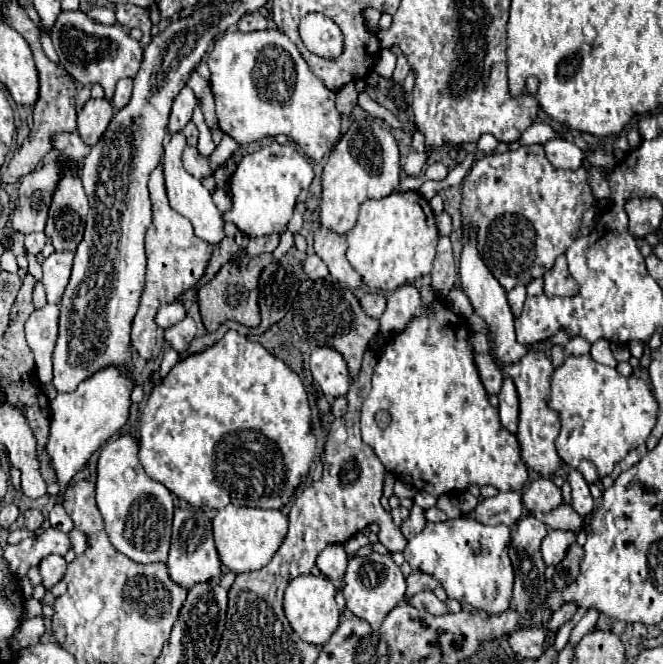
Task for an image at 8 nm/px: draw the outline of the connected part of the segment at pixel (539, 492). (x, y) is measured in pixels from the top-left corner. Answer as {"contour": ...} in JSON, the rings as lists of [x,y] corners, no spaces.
{"contour":[[[539,477],[529,483],[529,487],[523,491],[523,505],[529,511],[535,513],[549,513],[563,505],[561,487],[557,487],[551,479]]]}

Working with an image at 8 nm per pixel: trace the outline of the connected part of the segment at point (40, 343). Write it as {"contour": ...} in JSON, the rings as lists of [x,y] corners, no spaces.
{"contour":[[[45,305],[35,309],[25,323],[25,337],[35,355],[37,377],[41,383],[51,383],[53,377],[53,347],[57,341],[57,321],[59,321],[59,307]]]}

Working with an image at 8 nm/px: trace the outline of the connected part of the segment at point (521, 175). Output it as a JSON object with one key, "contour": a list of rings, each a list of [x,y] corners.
{"contour":[[[523,145],[515,151],[491,153],[477,159],[463,181],[461,195],[461,221],[463,225],[477,229],[475,237],[479,257],[485,261],[491,275],[501,283],[505,291],[511,291],[515,285],[527,285],[529,281],[543,277],[543,273],[553,267],[555,259],[569,249],[579,233],[585,209],[593,205],[591,187],[587,183],[587,169],[555,169],[545,157],[543,145]]]}

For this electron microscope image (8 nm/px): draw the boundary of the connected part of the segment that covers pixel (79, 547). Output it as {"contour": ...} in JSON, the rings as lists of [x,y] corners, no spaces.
{"contour":[[[73,529],[67,535],[71,540],[71,545],[73,545],[73,551],[75,551],[75,553],[83,553],[83,551],[85,551],[85,547],[87,547],[85,533],[81,533],[81,531]]]}

